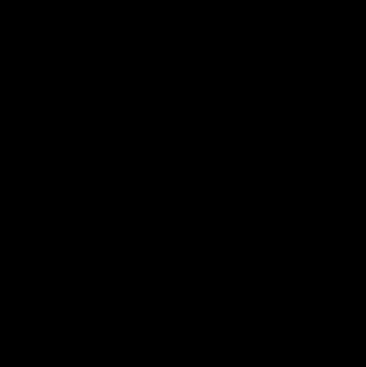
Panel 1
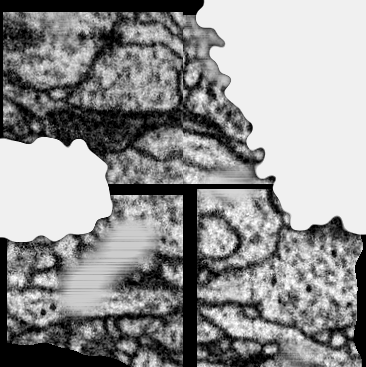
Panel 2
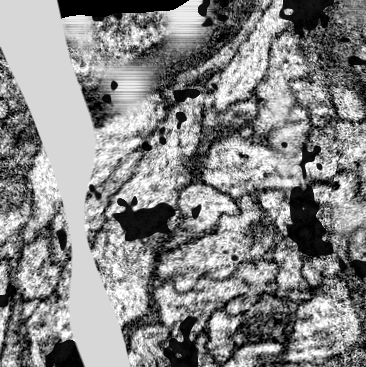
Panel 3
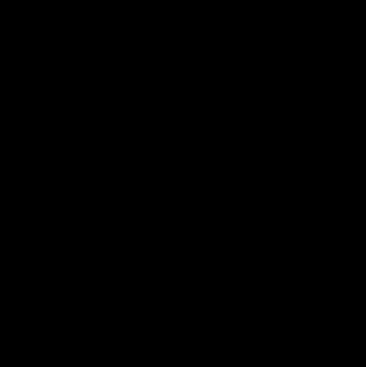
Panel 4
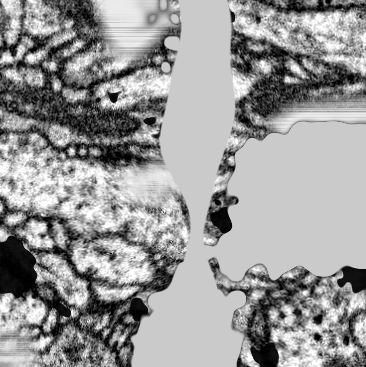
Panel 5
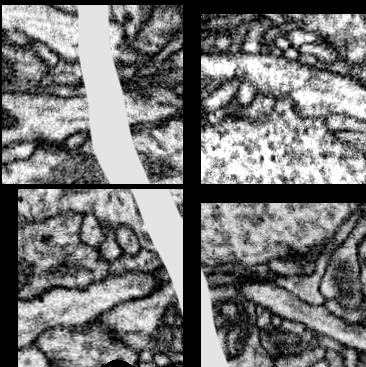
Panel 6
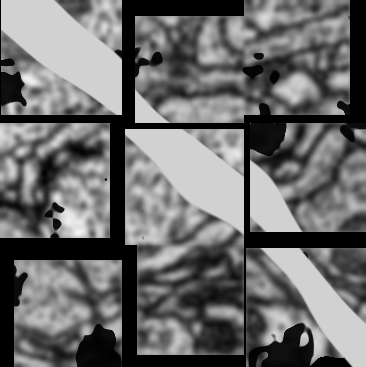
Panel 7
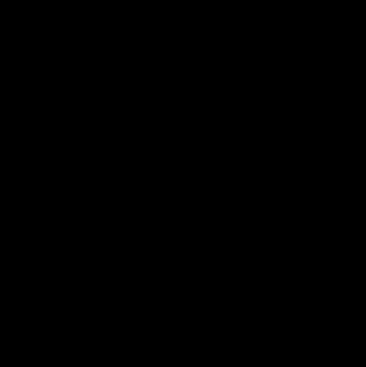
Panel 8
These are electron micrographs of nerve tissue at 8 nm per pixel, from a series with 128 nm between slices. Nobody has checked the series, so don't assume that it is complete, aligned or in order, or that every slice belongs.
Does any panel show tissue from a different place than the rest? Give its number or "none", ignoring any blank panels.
3

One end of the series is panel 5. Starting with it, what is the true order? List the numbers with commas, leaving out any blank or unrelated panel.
5, 6, 7, 2

